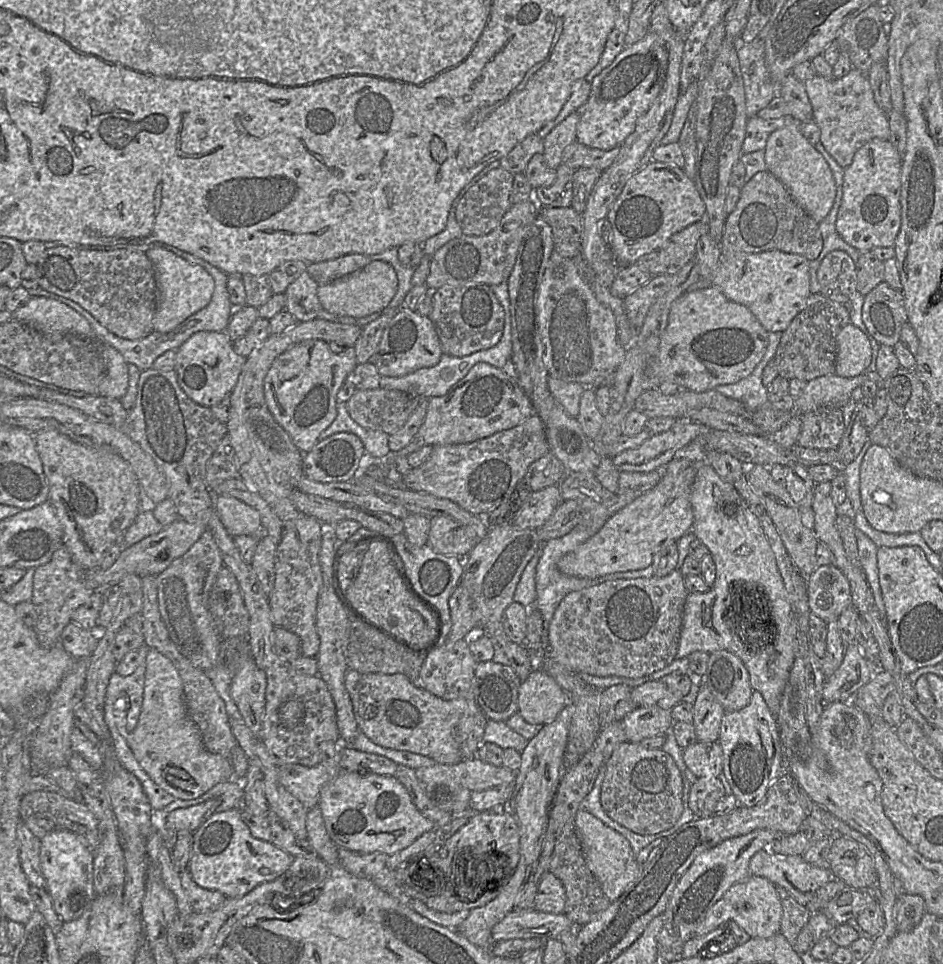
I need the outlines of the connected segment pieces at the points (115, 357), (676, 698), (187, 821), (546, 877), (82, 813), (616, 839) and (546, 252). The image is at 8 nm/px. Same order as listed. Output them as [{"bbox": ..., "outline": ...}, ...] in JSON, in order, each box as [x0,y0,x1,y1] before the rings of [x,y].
[{"bbox":[98,344,128,400],"outline":[[[104,344],[102,357],[106,373],[99,384],[98,395],[120,400],[128,388],[128,364],[114,347]]]},{"bbox":[631,680,683,710],"outline":[[[660,680],[646,682],[631,691],[631,699],[637,707],[658,706],[671,710],[683,701],[683,697],[679,690],[671,691]]]},{"bbox":[164,798,220,838],"outline":[[[213,798],[195,806],[176,809],[168,813],[164,820],[167,838],[180,830],[193,833],[216,812],[220,803],[220,799]]]},{"bbox":[533,872,566,914],"outline":[[[545,872],[539,881],[533,909],[560,914],[564,912],[566,894],[564,886],[554,874]]]},{"bbox":[20,791,100,852],"outline":[[[34,791],[24,795],[20,802],[20,819],[39,839],[54,830],[68,830],[79,837],[94,852],[100,842],[98,822],[93,812],[81,801],[75,801],[55,792]]]},{"bbox":[575,808,642,902],"outline":[[[583,808],[576,814],[575,825],[589,870],[599,882],[607,899],[610,902],[615,901],[642,871],[636,862],[628,840]]]},{"bbox":[508,215,558,422],"outline":[[[538,215],[523,238],[513,270],[508,278],[511,312],[511,362],[515,377],[525,394],[530,398],[536,414],[544,422],[558,404],[548,387],[548,371],[544,363],[544,344],[539,330],[539,288],[554,250],[554,239],[550,225]]]}]

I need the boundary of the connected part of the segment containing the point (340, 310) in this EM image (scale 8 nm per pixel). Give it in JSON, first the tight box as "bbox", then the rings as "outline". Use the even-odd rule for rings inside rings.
{"bbox":[318,260,398,318],"outline":[[[373,260],[364,268],[318,286],[318,298],[322,308],[337,316],[361,318],[388,306],[398,289],[398,278],[394,268],[385,261]]]}

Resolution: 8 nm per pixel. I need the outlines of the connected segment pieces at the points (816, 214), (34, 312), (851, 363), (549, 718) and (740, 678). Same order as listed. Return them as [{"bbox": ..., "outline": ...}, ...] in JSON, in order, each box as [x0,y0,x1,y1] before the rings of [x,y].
[{"bbox":[764,118,836,222],"outline":[[[786,118],[786,124],[772,132],[764,149],[767,171],[786,187],[792,198],[817,222],[830,212],[836,195],[833,173],[823,156],[803,136],[799,123]]]},{"bbox":[13,297,95,338],"outline":[[[30,297],[13,316],[45,335],[75,334],[95,338],[89,322],[74,309],[46,297]]]},{"bbox":[835,323,871,378],"outline":[[[852,323],[844,326],[837,335],[835,373],[840,377],[852,378],[864,373],[871,362],[870,341]]]},{"bbox":[518,668,568,725],"outline":[[[535,668],[518,692],[518,713],[529,724],[546,725],[555,720],[568,702],[568,695],[543,669]]]},{"bbox":[704,650,753,712],"outline":[[[726,650],[710,654],[704,684],[726,712],[746,707],[753,693],[743,662]]]}]

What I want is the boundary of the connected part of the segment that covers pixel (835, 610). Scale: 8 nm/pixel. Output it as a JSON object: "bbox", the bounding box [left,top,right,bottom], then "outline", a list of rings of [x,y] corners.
{"bbox":[807,564,852,623],"outline":[[[834,564],[822,565],[807,577],[808,603],[812,613],[828,623],[838,620],[844,609],[852,605],[850,584],[845,574]]]}

